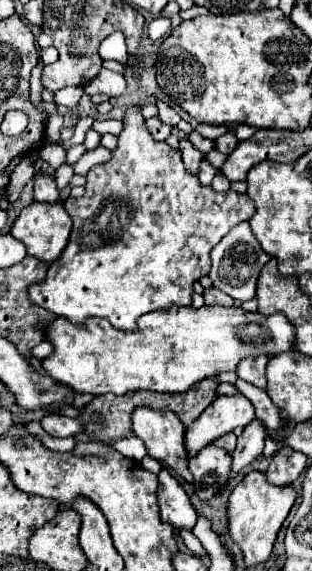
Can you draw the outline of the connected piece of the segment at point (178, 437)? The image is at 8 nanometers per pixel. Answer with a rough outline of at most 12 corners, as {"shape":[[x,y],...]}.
{"shape":[[137,407],[131,431],[149,457],[187,483],[185,425],[173,411]]}

